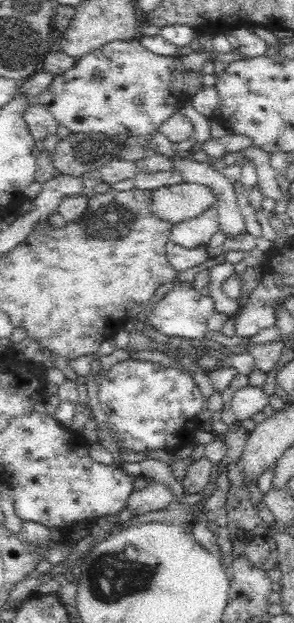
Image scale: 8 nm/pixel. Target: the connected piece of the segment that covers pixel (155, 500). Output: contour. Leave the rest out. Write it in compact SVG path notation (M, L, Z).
M151 482L145 488L133 491L128 497L125 509L133 515L144 515L167 508L174 500L173 492L167 486Z

